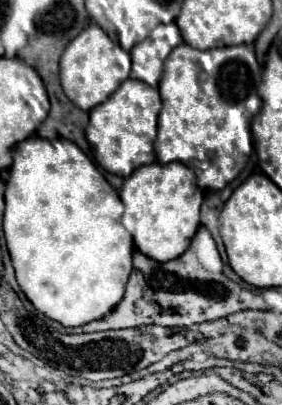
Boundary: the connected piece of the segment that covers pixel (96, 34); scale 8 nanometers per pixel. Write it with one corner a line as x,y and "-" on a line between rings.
91,23
85,27
63,51
61,61
61,87
65,95
83,111
93,109
99,103
105,103
109,95
129,77
131,57
117,43
113,43
101,27

